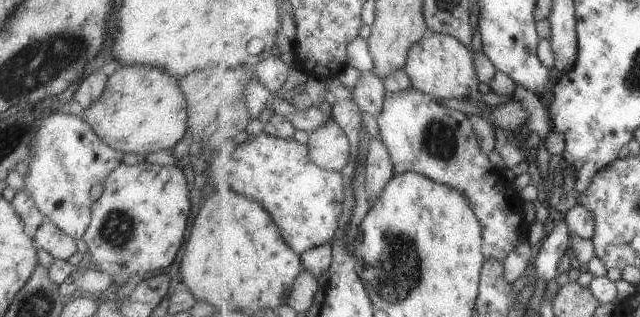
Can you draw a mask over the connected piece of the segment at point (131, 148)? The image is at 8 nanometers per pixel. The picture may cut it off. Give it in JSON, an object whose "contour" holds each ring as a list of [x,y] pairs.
{"contour":[[[118,67],[107,77],[104,89],[95,102],[90,102],[81,112],[81,117],[94,133],[113,150],[124,153],[136,153],[145,156],[152,151],[172,149],[187,129],[187,107],[183,93],[174,83],[174,79],[156,67]]]}

